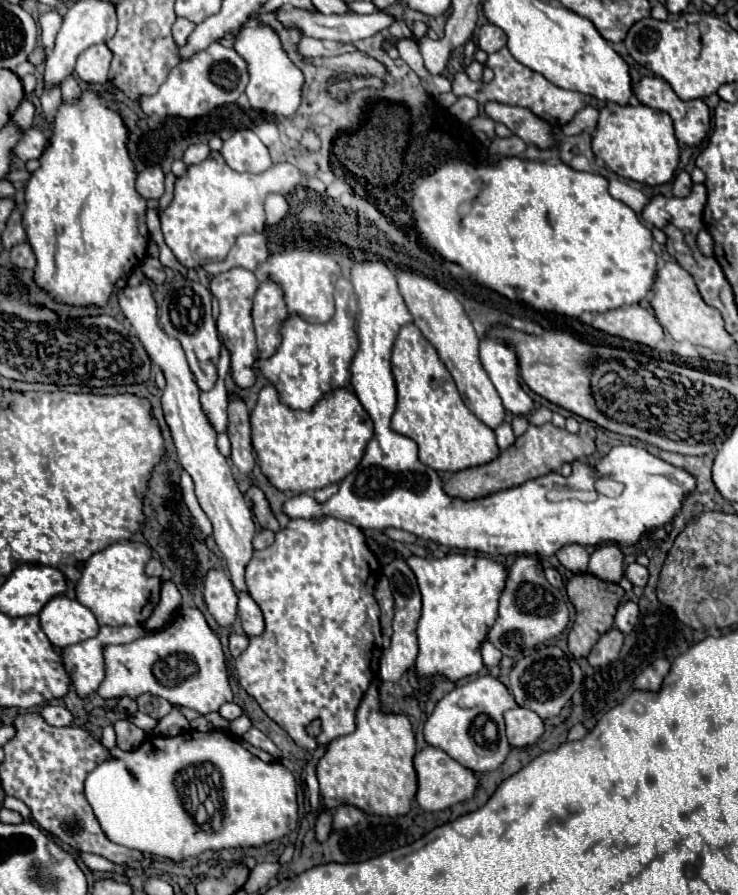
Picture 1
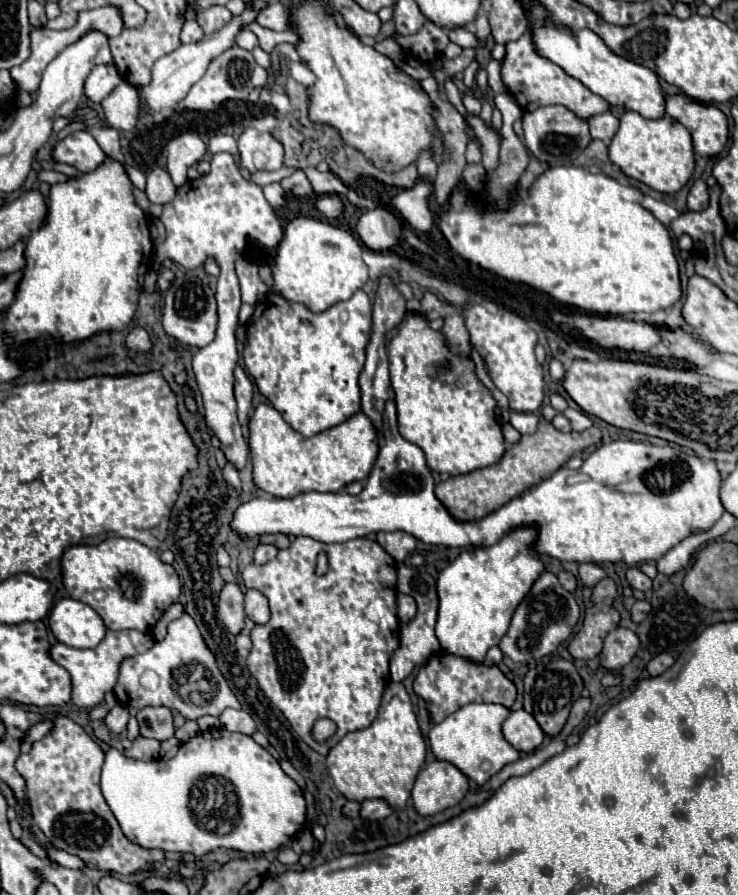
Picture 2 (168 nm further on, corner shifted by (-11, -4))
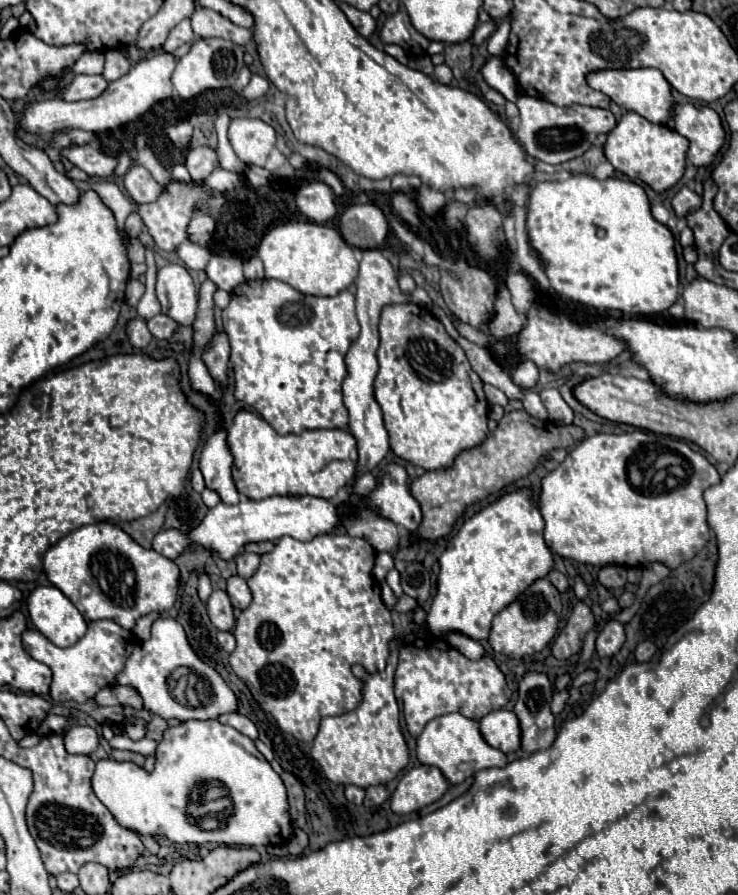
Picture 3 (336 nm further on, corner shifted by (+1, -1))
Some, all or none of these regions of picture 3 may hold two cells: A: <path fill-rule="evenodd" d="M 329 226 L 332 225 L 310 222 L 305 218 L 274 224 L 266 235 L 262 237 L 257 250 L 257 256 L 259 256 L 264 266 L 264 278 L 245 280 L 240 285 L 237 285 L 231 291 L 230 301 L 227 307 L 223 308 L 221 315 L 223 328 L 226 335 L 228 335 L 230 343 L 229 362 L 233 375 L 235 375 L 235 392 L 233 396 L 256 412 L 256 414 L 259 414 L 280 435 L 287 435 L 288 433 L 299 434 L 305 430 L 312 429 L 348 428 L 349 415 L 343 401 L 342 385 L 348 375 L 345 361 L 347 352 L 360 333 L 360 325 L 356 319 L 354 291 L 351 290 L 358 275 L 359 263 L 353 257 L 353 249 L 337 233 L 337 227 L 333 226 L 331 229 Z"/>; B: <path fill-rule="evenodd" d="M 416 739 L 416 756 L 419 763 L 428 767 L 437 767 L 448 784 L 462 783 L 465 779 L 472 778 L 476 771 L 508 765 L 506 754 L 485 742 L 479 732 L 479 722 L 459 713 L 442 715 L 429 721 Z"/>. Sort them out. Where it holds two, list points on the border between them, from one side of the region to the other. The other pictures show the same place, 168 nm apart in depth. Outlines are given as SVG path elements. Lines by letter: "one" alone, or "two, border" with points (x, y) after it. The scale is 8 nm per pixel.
A: two, border (264, 278), (284, 280), (305, 294), (333, 295), (345, 288), (350, 289)
B: one

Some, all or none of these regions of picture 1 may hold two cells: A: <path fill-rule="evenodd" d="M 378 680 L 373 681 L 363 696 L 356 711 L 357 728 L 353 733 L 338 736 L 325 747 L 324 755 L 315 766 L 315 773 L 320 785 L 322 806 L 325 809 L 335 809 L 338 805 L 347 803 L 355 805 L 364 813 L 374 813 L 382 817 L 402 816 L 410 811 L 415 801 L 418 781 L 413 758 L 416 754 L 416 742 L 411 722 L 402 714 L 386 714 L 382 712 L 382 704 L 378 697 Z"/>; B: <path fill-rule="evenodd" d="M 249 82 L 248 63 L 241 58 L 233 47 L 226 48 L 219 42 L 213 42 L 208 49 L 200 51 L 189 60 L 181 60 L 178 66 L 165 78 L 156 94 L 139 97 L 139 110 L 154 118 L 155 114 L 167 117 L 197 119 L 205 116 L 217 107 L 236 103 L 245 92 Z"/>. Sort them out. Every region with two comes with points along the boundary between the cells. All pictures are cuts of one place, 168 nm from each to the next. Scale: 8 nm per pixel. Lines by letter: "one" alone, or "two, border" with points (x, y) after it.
A: one
B: one

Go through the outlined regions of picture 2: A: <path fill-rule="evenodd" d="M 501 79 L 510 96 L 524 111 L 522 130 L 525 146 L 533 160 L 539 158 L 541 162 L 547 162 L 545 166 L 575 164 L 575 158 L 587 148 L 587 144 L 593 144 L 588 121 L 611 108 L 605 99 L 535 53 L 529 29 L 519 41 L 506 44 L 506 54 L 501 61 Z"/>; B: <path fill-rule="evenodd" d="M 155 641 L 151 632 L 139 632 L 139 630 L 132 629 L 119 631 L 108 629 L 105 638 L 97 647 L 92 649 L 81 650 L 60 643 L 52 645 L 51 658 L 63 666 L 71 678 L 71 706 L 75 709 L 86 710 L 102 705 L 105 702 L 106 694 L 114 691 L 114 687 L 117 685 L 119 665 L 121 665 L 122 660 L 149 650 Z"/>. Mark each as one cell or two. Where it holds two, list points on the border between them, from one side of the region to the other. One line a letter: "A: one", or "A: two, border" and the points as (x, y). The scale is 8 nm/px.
A: two, border (524, 111), (535, 109), (542, 105), (564, 105), (576, 117), (587, 121)
B: one

